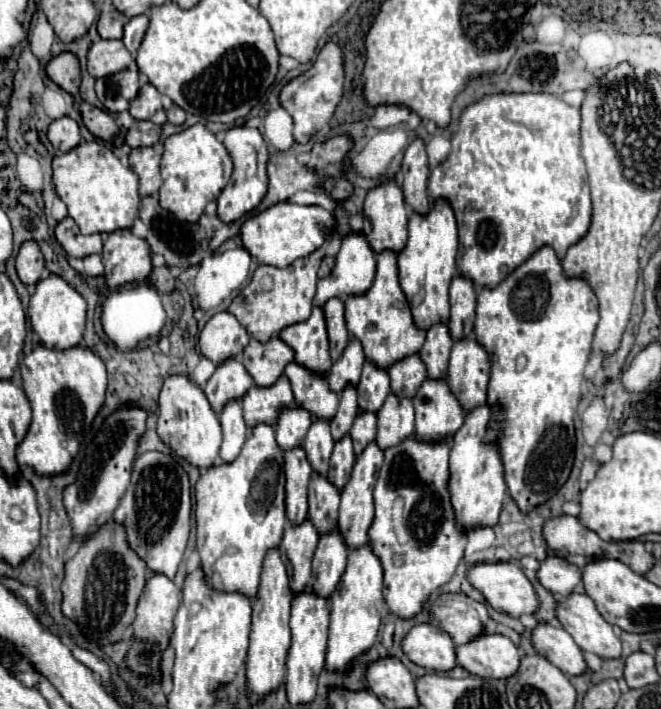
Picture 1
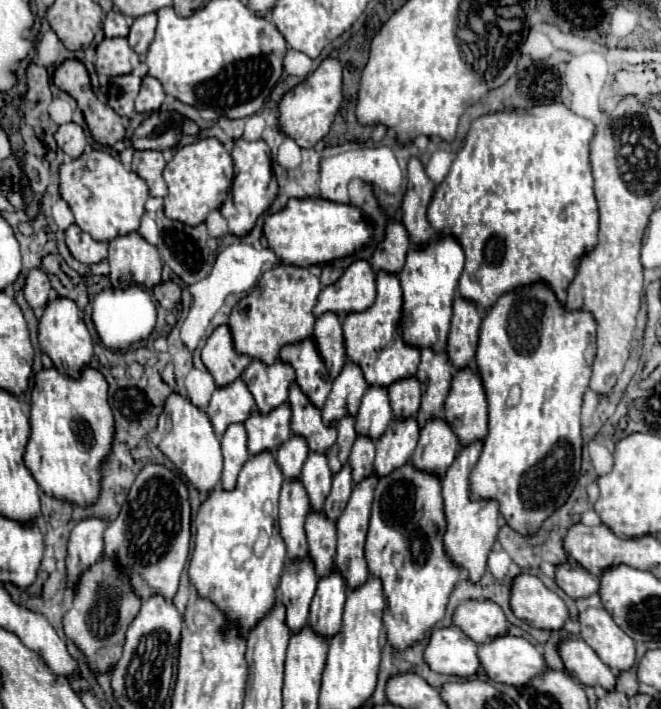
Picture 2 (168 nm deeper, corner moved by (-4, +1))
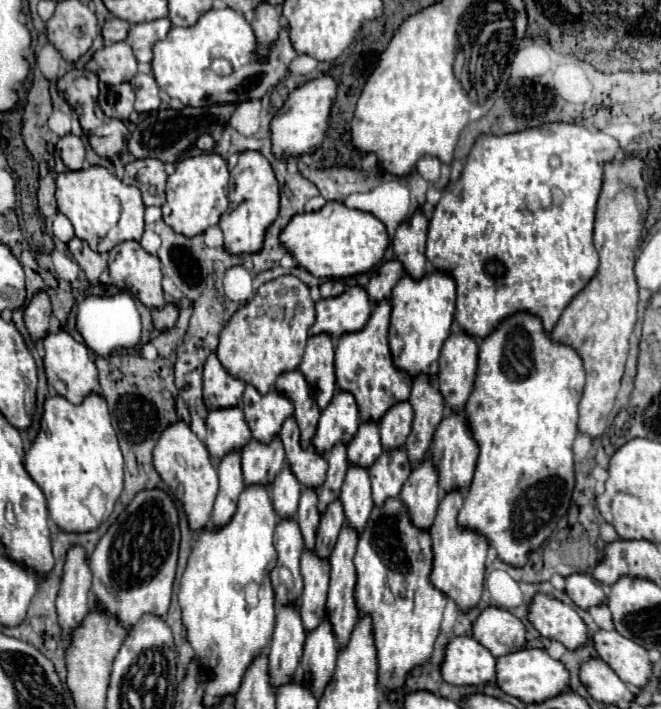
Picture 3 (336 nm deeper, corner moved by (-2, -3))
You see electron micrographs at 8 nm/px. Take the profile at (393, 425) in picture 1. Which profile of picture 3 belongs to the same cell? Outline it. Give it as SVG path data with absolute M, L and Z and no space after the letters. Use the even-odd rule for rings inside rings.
M386 449L368 469L372 481L372 499L376 505L388 497L396 497L412 471L406 449Z

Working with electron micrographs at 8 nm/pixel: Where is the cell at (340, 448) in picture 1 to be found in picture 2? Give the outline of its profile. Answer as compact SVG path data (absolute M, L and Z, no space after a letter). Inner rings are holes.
M344 465L342 471L338 475L334 475L332 491L326 497L326 505L324 505L324 515L332 523L336 523L338 517L342 515L342 509L346 507L350 493L352 493L352 469L350 469L350 465Z

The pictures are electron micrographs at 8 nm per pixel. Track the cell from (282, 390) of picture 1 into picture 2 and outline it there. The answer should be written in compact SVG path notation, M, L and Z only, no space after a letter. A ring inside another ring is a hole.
M280 405L268 415L260 415L254 411L244 423L248 431L248 451L250 455L262 453L262 449L276 451L286 437L290 437L290 407Z

